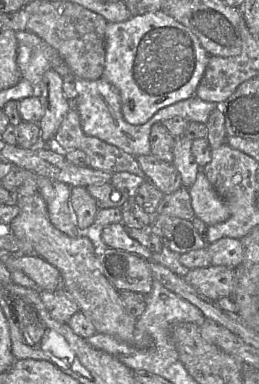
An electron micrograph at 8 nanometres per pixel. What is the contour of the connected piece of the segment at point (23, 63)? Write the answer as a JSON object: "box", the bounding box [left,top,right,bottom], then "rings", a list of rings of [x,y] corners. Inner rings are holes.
{"box":[16,30,64,87],"rings":[[[28,30],[16,31],[16,62],[23,79],[37,87],[46,71],[64,62],[57,50],[37,34]]]}

